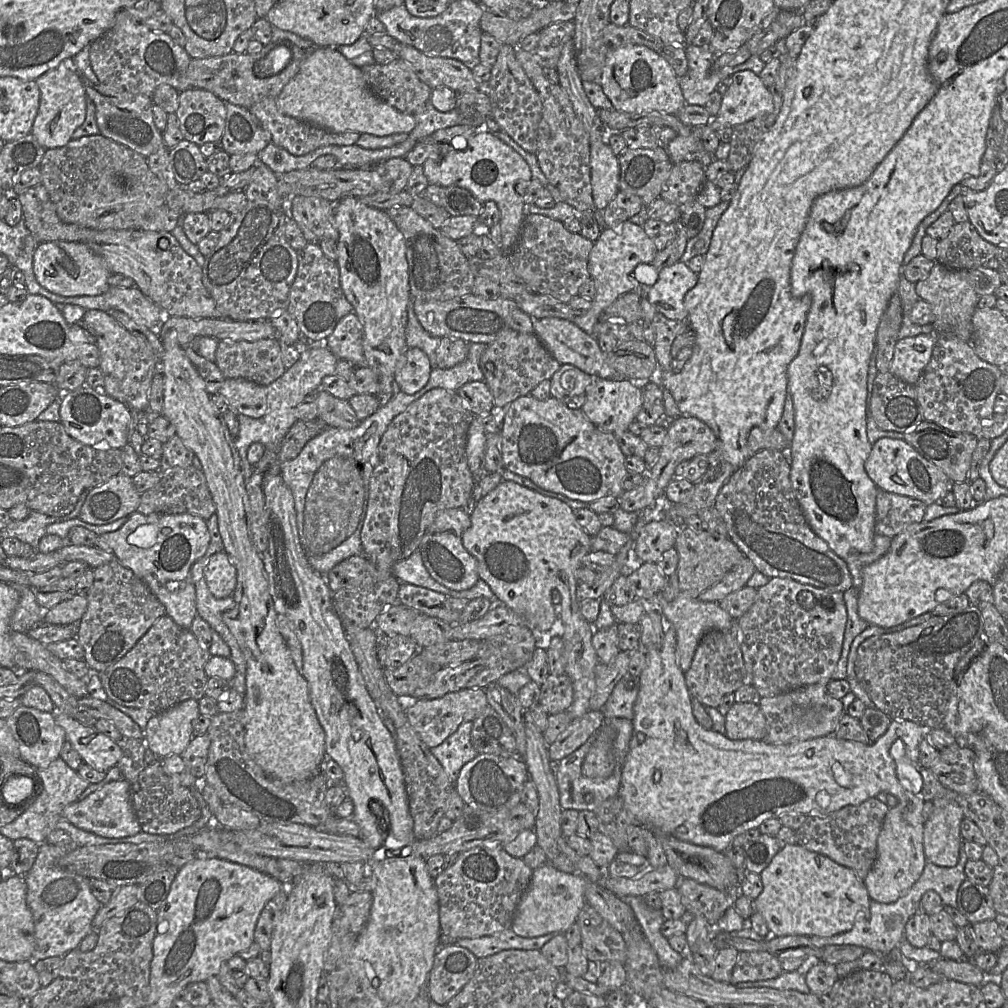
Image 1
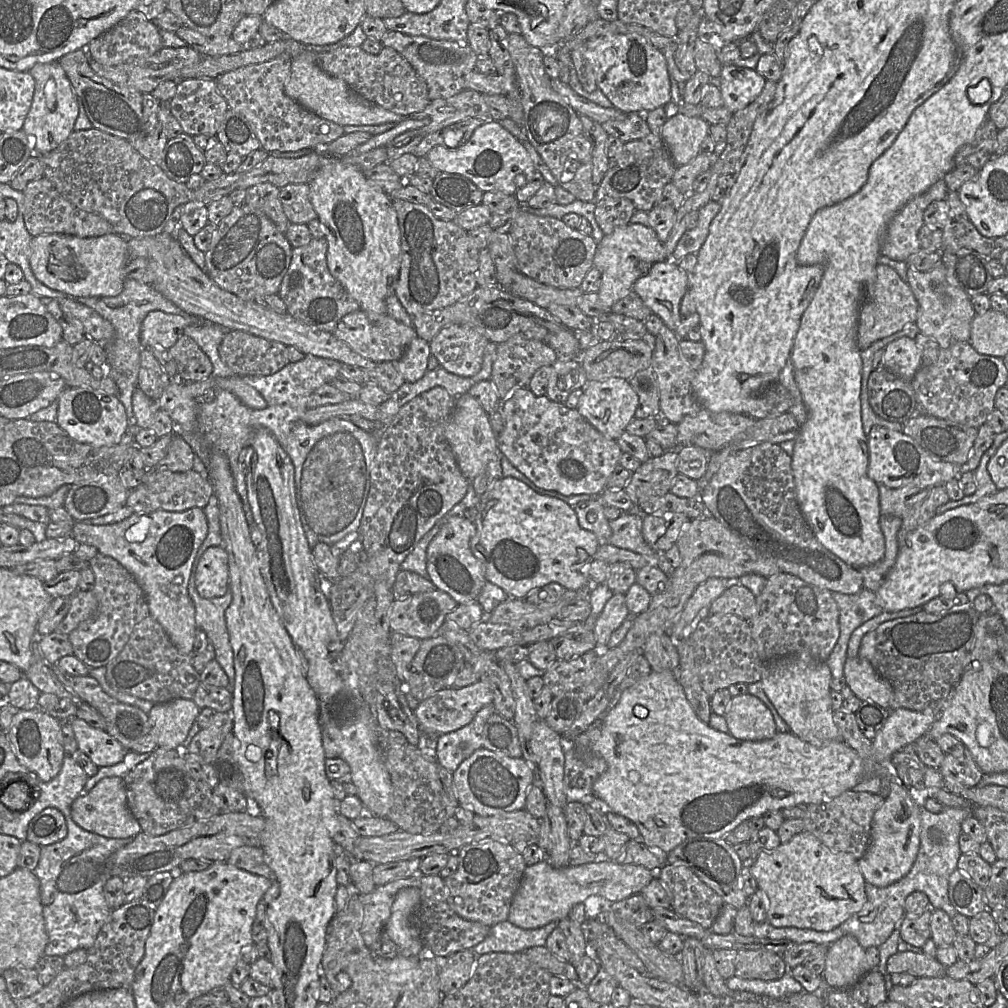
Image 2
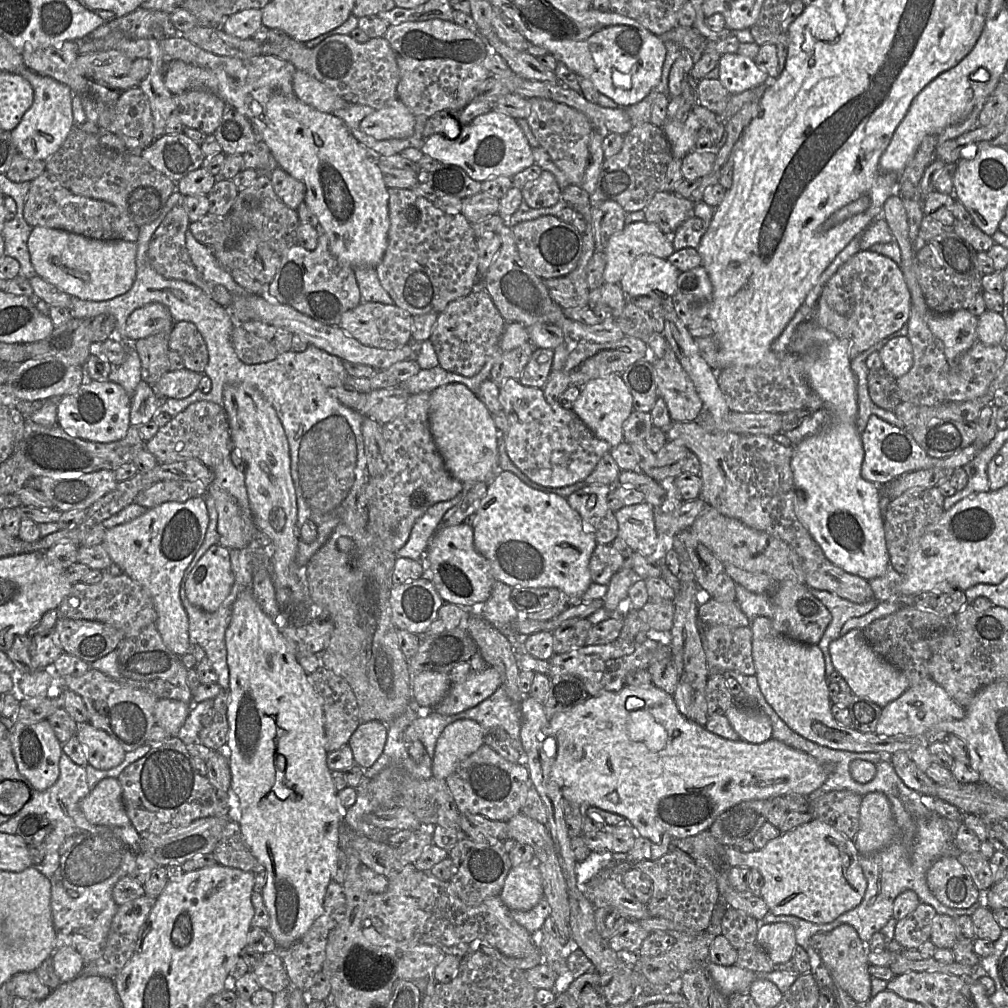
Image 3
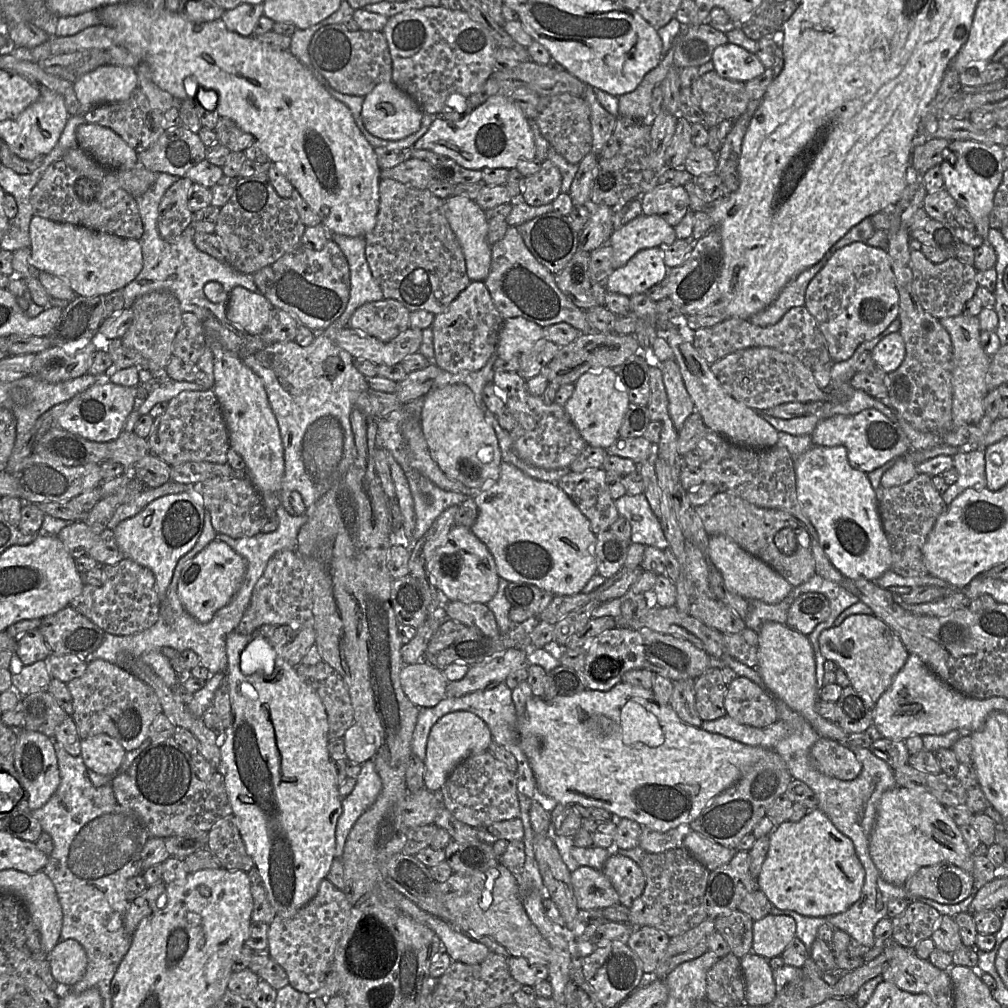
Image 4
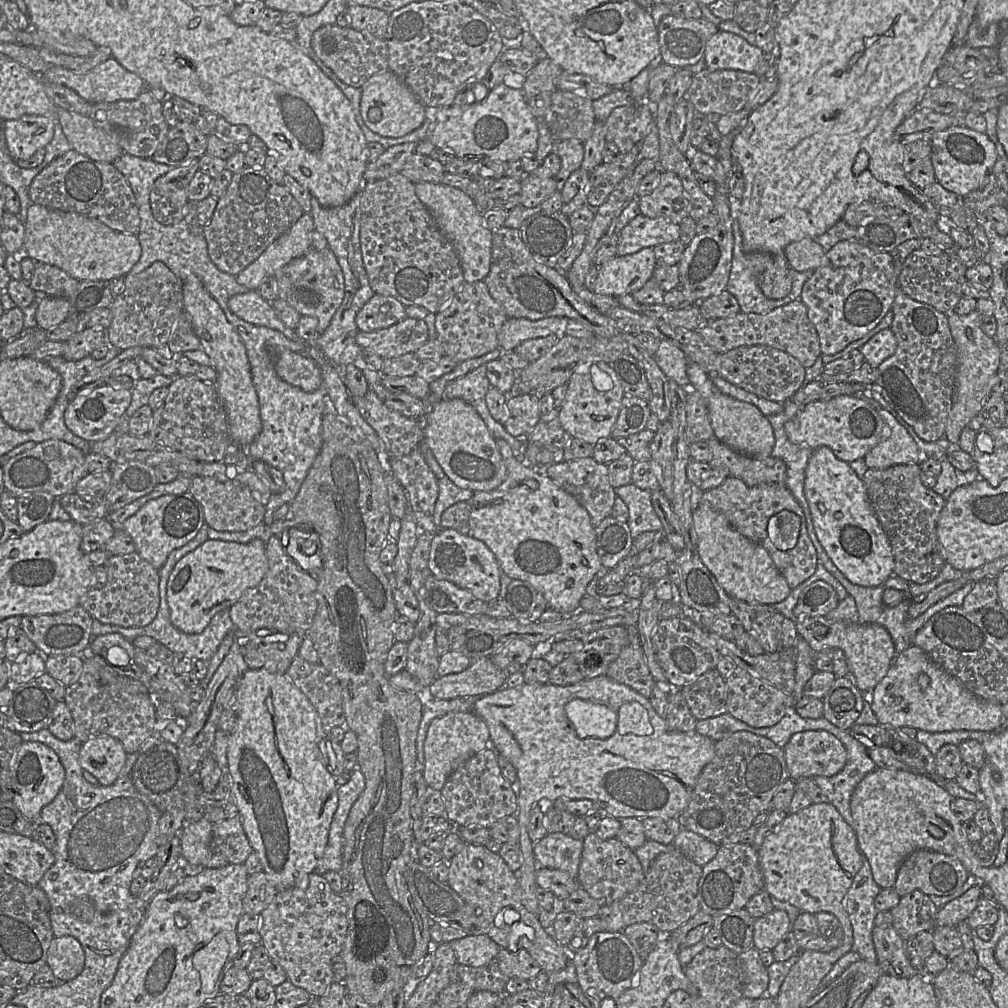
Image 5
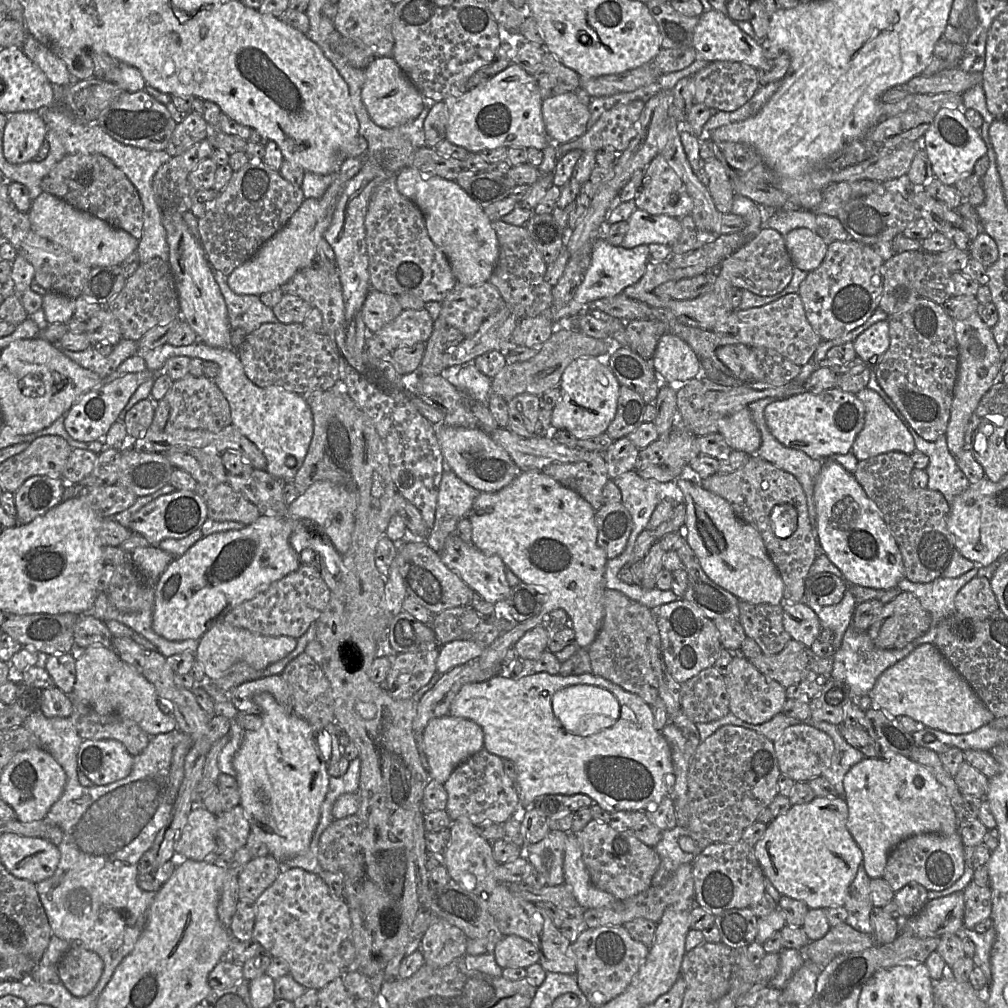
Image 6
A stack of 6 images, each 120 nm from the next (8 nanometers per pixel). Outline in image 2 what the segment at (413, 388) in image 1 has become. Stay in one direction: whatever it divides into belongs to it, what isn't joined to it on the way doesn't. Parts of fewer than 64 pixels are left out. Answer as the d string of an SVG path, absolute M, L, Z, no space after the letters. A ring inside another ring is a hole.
M419 337L413 338L396 366L405 382L416 382L427 372L431 355L429 343Z

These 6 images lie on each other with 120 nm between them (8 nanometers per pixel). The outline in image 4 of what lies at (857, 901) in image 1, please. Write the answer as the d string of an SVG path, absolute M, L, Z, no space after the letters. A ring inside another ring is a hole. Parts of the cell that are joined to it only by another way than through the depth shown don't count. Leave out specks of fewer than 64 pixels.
M817 808L809 811L799 822L785 821L775 827L774 831L769 835L769 849L757 879L757 886L758 890L765 894L770 903L781 910L791 910L808 917L826 917L846 911L859 899L864 878L865 871L856 854L853 842L834 826L824 812ZM694 831L684 837L682 847L709 871L729 863L736 852L736 849L724 847Z

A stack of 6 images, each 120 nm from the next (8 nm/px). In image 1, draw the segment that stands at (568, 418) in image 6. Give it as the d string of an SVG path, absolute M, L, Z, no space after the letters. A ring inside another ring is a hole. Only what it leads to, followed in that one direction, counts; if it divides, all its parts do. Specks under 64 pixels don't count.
M594 378L581 408L586 418L605 433L627 431L642 408L642 391L630 380Z

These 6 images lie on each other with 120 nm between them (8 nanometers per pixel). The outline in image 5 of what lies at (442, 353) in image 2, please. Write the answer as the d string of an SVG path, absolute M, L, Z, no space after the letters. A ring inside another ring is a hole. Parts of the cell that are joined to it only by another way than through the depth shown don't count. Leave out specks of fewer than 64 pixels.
M484 281L464 283L447 306L436 314L437 339L442 343L445 356L457 363L483 356L499 347L499 334L508 319L503 307L490 295Z

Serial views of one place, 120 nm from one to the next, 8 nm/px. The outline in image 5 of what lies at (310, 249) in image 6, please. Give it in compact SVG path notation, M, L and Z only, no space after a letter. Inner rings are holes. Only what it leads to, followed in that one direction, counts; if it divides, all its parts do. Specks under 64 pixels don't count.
M403 143L387 148L375 161L369 161L364 182L383 179L400 173L406 161L415 153L417 143ZM304 213L284 234L235 277L239 284L249 290L258 290L262 282L273 276L292 259L311 249L314 221L311 213Z

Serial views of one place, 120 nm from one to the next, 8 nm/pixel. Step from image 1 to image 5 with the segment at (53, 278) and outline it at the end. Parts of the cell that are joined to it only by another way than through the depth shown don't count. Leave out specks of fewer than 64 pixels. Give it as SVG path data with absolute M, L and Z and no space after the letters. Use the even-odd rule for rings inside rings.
M39 204L28 209L22 255L56 266L79 280L111 280L126 276L142 253L137 236L115 231L95 218Z

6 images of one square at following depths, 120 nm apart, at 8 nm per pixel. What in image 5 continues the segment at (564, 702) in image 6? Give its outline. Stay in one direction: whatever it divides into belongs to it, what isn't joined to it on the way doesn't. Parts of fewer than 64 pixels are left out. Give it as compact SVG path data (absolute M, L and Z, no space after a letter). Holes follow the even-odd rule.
M573 699L565 705L565 713L579 738L605 739L615 733L617 712L601 704Z

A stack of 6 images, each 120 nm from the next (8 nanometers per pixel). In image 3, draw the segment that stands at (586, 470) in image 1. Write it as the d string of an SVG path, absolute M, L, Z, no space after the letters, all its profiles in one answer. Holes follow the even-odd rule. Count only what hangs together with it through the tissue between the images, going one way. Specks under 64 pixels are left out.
M507 379L499 386L500 401L509 427L504 433L506 452L511 461L536 484L560 488L584 481L612 447L597 438L570 409L546 401L542 389L527 387Z

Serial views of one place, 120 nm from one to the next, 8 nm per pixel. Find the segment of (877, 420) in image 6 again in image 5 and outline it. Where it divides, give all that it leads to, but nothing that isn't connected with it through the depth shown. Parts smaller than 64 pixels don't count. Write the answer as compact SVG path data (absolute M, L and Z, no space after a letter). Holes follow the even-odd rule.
M883 407L875 410L884 422L883 436L863 457L867 467L886 469L898 464L919 464L923 456L907 430Z

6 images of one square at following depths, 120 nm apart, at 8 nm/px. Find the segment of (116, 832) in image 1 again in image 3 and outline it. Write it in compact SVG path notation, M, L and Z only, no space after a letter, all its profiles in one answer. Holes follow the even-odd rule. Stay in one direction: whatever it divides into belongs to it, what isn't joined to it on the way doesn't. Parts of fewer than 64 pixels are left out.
M117 778L101 780L81 800L80 810L95 825L123 827L131 824L122 800L122 789Z

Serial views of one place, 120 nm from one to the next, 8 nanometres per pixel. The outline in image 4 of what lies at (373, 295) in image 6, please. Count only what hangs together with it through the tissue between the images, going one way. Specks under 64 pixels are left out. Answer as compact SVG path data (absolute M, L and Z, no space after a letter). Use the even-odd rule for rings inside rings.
M394 299L365 303L352 314L348 327L389 342L410 327L410 311Z

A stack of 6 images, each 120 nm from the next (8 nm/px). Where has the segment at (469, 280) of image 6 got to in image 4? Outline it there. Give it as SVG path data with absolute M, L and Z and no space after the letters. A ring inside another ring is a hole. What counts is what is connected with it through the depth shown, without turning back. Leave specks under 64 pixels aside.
M460 195L445 199L444 211L461 245L468 277L471 281L484 281L491 267L485 211L474 200Z

